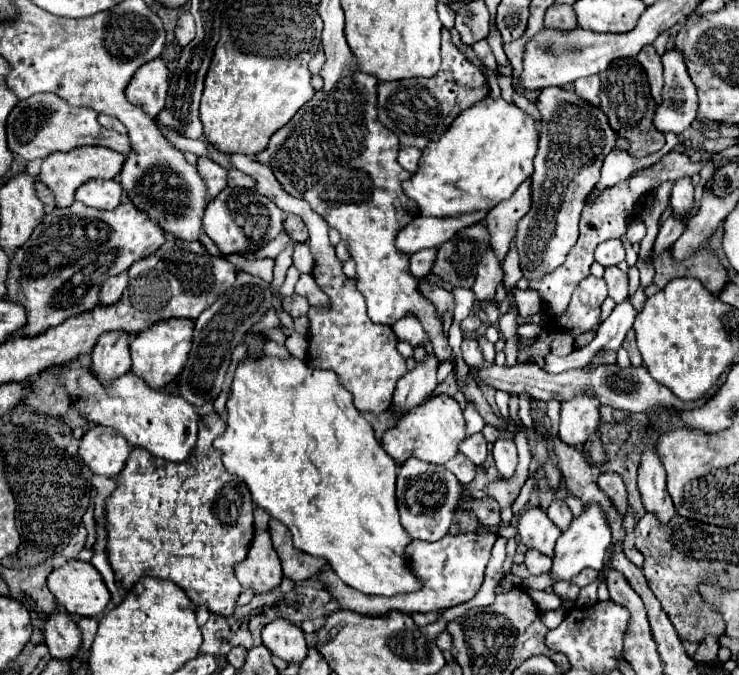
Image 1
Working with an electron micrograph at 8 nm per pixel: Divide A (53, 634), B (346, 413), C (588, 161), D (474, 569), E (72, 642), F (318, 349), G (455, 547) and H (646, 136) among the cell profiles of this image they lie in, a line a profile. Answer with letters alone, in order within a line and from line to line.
A E
B
C
D G
F
H

